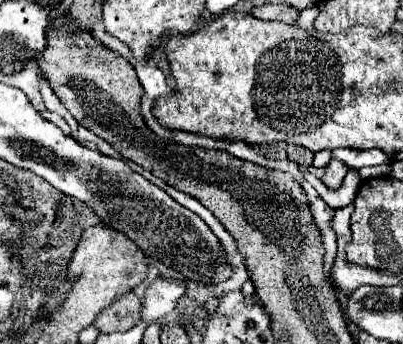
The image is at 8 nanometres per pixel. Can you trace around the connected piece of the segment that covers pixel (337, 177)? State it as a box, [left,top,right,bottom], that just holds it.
[323,160,347,188]

